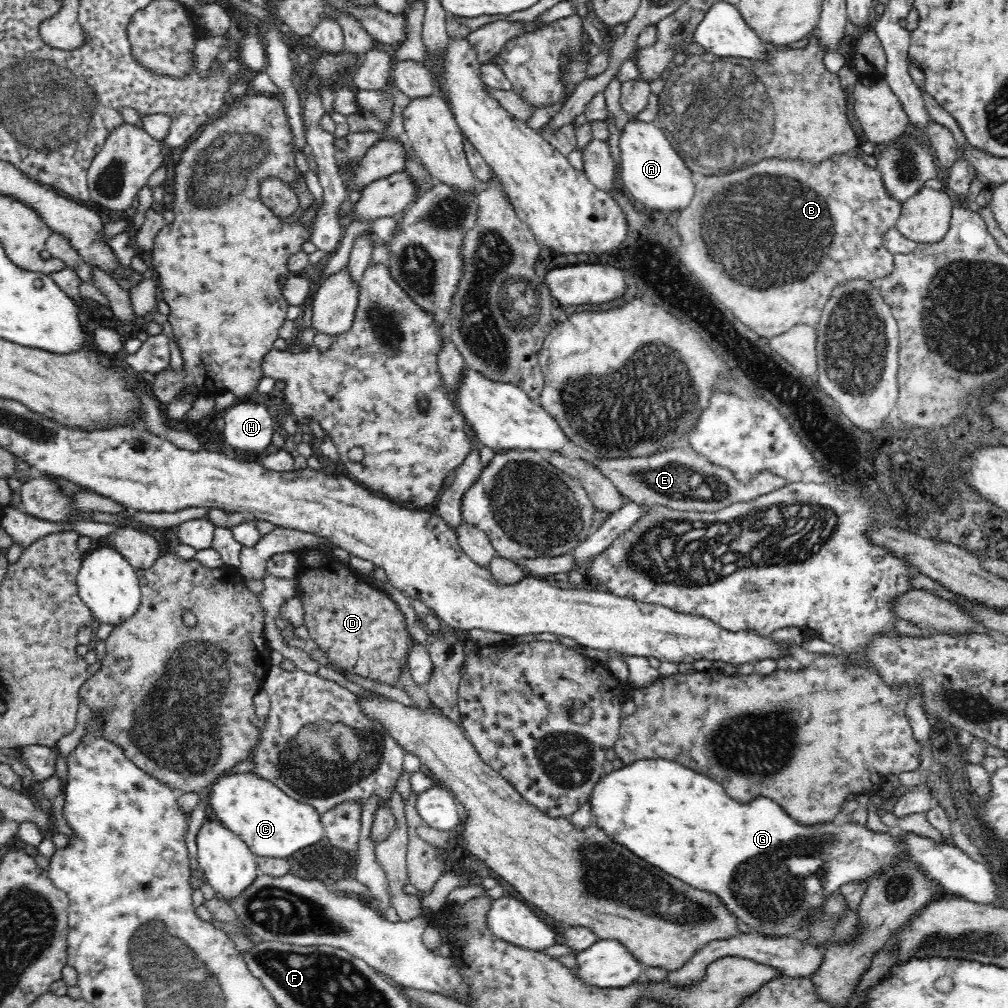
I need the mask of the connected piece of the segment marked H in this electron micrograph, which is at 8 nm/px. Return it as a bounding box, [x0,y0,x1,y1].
[221,401,273,456]

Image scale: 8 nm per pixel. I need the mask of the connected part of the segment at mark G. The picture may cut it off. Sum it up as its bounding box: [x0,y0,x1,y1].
[589,758,912,937]

